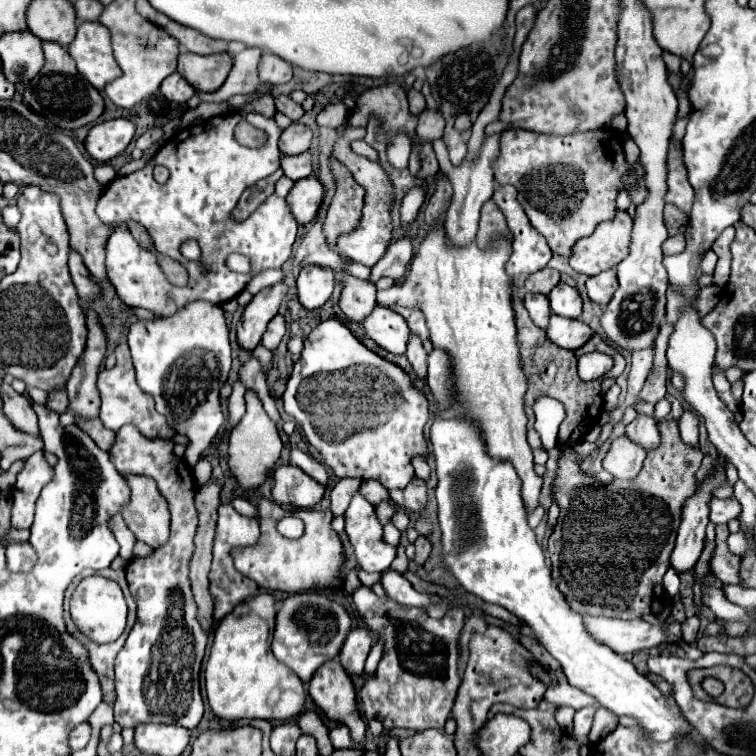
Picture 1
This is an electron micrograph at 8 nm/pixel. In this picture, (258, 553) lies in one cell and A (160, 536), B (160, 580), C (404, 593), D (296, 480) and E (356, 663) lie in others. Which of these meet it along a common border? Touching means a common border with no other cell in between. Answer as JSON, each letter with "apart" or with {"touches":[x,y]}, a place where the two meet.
{"A":"apart","B":"apart","C":"apart","D":{"touches":[291,507]},"E":"apart"}

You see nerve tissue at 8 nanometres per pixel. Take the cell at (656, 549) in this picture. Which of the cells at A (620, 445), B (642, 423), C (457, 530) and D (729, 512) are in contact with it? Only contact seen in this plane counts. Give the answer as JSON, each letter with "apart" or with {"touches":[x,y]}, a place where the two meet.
{"A":{"touches":[636,475]},"B":{"touches":[660,439]},"C":{"touches":[559,588]},"D":"apart"}

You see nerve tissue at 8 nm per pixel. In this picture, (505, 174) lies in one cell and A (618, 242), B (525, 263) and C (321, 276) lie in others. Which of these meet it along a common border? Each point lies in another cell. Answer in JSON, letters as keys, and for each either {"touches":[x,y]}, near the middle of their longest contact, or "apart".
{"A":{"touches":[591,232]},"B":{"touches":[527,215]},"C":"apart"}

